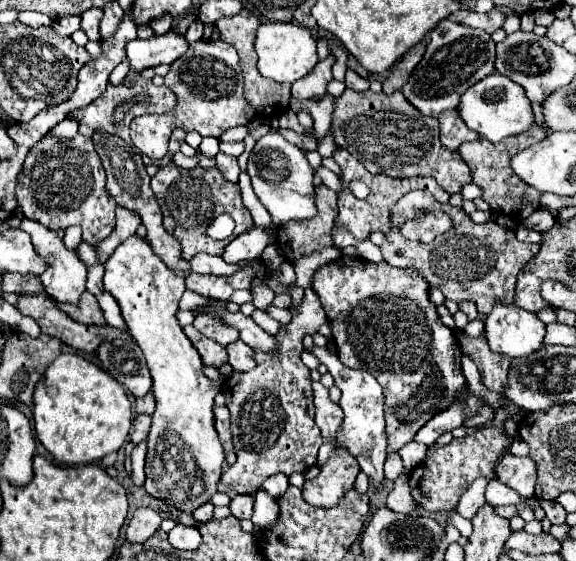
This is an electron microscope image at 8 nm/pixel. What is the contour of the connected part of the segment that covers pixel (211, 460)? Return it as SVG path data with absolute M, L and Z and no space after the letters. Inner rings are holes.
M133 234L105 262L103 286L119 302L129 332L141 346L153 376L157 410L147 438L145 490L165 504L191 514L217 494L225 466L225 450L213 422L215 396L221 392L221 382L203 374L203 360L177 320L179 298L185 292L185 276L171 272L149 242Z

